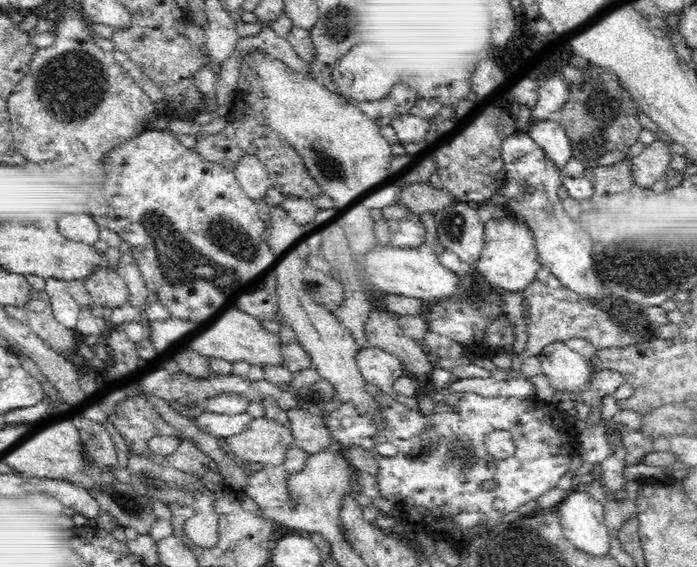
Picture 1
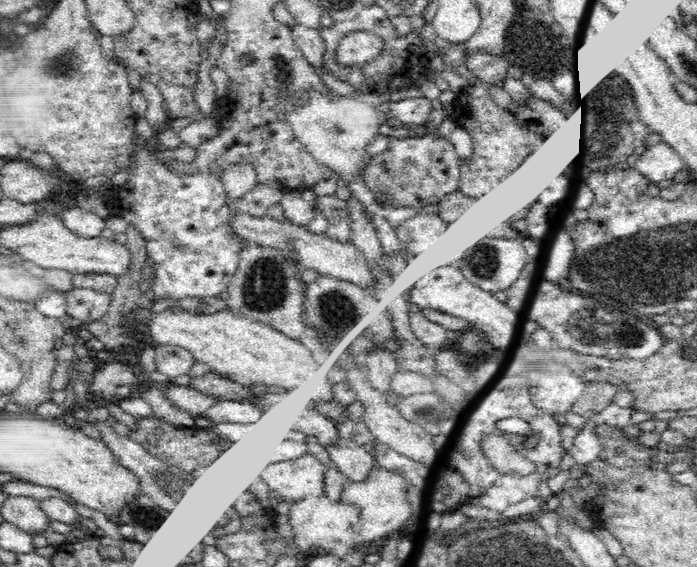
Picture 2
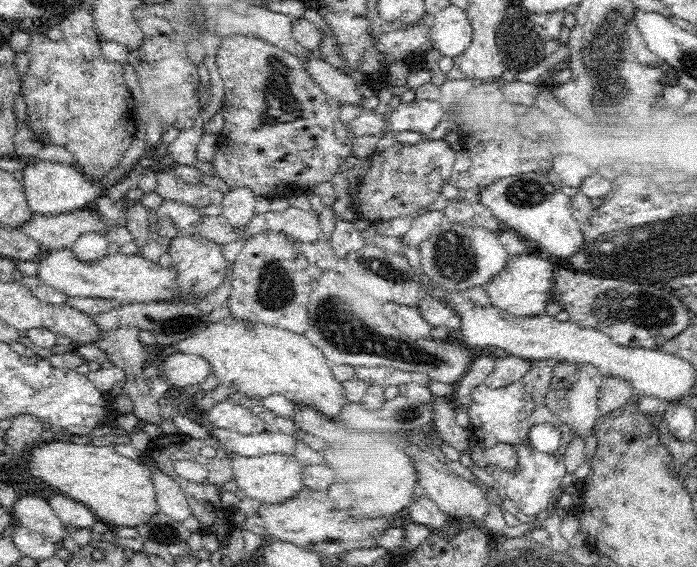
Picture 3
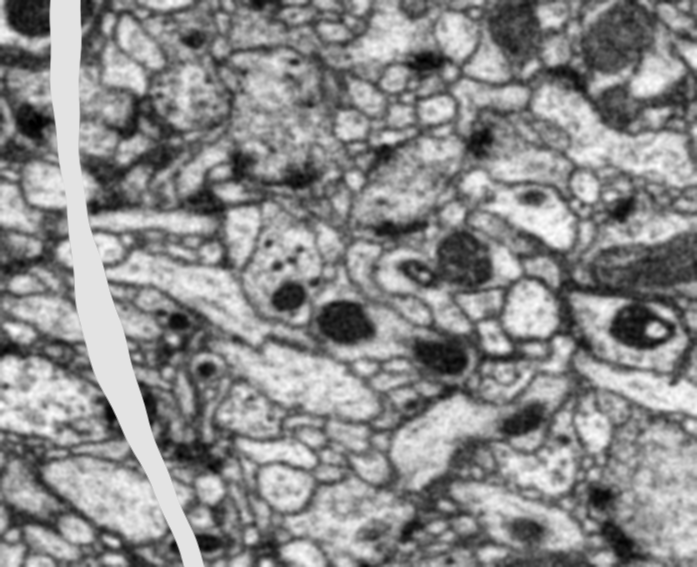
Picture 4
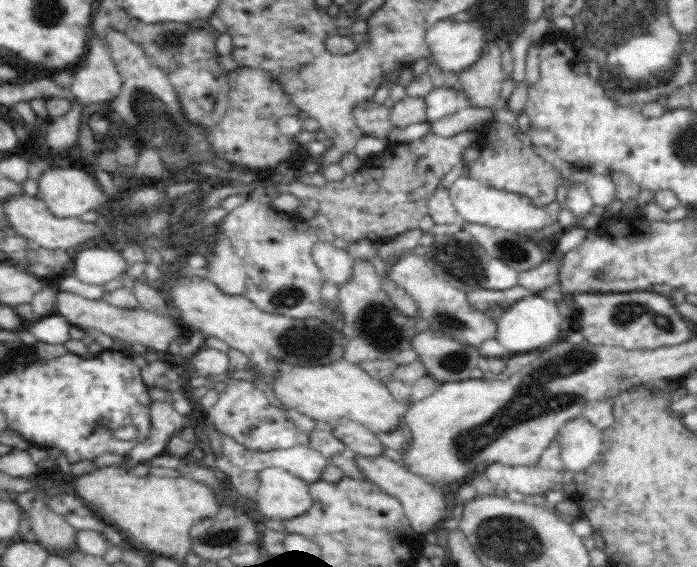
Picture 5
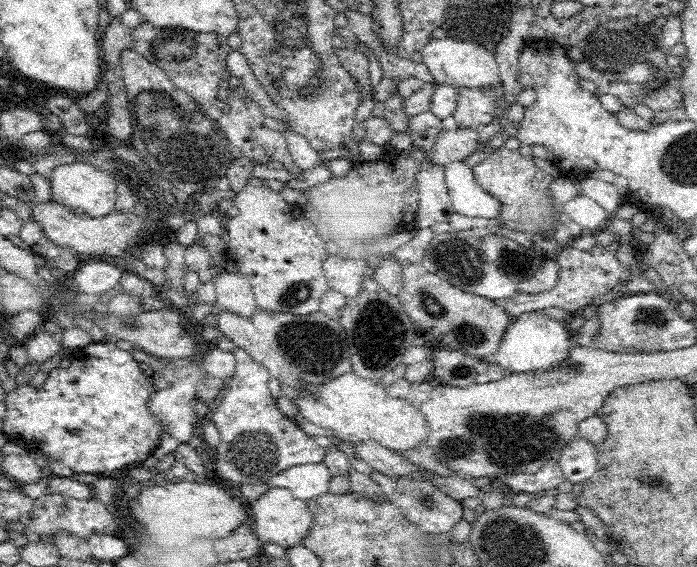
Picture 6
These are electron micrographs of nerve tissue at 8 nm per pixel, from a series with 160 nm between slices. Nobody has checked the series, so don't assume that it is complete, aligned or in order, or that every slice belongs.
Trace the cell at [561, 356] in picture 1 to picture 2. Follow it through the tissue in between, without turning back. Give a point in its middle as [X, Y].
[553, 386]

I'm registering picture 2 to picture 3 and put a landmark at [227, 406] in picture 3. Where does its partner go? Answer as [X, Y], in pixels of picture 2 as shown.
[228, 401]

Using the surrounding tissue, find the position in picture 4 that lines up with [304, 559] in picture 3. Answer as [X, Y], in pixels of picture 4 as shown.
[319, 552]

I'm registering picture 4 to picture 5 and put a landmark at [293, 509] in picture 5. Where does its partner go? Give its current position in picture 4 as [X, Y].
[299, 516]

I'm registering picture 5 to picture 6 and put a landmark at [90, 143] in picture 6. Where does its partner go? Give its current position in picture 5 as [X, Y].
[87, 147]

